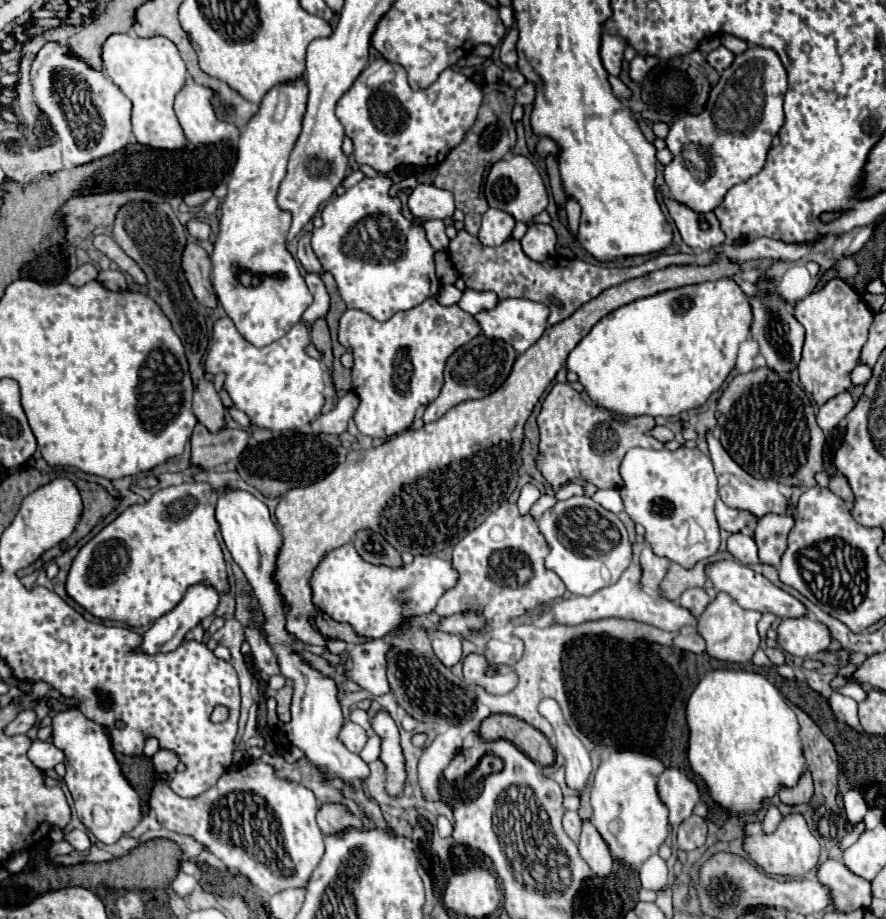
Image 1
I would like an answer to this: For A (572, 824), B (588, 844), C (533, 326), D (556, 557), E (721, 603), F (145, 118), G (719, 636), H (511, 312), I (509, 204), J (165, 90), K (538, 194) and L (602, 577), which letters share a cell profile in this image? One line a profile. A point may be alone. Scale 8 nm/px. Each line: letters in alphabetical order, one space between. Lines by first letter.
A
B
C H
D L
E G
F J
I K

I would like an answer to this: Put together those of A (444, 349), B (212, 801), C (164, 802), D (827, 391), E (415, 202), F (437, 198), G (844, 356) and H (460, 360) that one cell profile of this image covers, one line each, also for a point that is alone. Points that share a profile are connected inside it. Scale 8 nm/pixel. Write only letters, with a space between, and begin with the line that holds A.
A
B C
D G
E F
H

